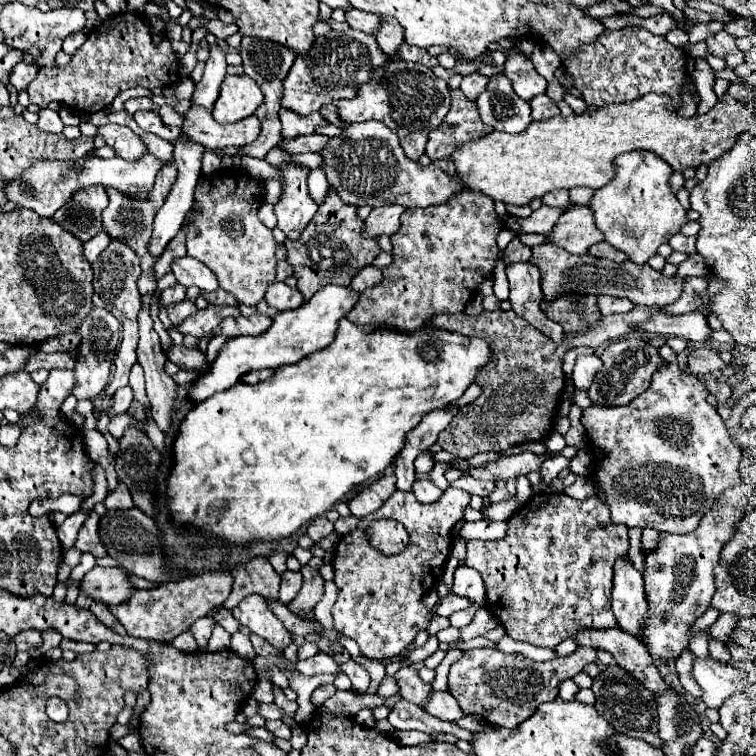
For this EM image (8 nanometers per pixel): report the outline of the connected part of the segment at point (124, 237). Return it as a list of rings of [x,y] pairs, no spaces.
[[[169,164],[159,172],[159,178],[155,180],[153,190],[147,194],[147,200],[131,200],[129,196],[125,196],[123,192],[115,190],[115,188],[107,188],[107,196],[109,196],[109,206],[103,210],[101,220],[103,220],[103,232],[111,238],[111,240],[119,240],[119,242],[127,242],[129,248],[135,250],[135,254],[139,256],[143,274],[139,278],[139,292],[141,294],[155,294],[157,290],[157,282],[155,278],[151,278],[151,266],[155,264],[155,258],[149,252],[149,242],[151,242],[151,234],[153,234],[153,218],[159,210],[159,206],[163,206],[173,182],[177,178],[177,166]]]

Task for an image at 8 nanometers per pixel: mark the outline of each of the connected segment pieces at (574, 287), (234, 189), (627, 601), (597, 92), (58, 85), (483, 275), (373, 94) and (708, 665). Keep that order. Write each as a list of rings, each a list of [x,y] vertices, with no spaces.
[[[539,244],[533,248],[533,256],[529,260],[531,264],[535,264],[541,272],[541,290],[547,302],[553,302],[555,298],[563,296],[563,294],[609,294],[615,298],[627,298],[633,304],[641,304],[641,306],[669,306],[673,304],[681,290],[683,290],[683,280],[667,278],[661,272],[653,270],[649,264],[635,264],[631,260],[625,260],[621,264],[613,262],[613,260],[599,260],[591,254],[583,254],[583,256],[573,256],[567,254],[565,250],[559,250],[553,244]]]
[[[223,168],[213,176],[201,176],[195,186],[193,212],[187,216],[187,220],[191,220],[191,222],[185,222],[187,256],[197,258],[211,272],[215,272],[219,278],[219,286],[223,290],[231,292],[237,298],[237,302],[245,304],[245,306],[255,306],[264,298],[267,286],[275,280],[275,266],[277,266],[277,260],[275,260],[277,246],[275,246],[273,234],[257,218],[257,208],[263,202],[261,190],[263,190],[263,182],[245,174],[239,168],[229,168],[229,170]]]
[[[621,556],[615,562],[615,580],[613,580],[613,596],[611,608],[619,622],[619,628],[637,636],[641,640],[641,622],[647,616],[647,600],[645,586],[641,574],[633,568],[633,564]]]
[[[619,28],[607,30],[597,42],[585,44],[579,50],[565,53],[563,68],[573,78],[573,86],[581,92],[587,106],[605,106],[611,102],[631,102],[649,92],[669,96],[667,108],[677,112],[683,104],[681,94],[689,90],[699,104],[701,98],[693,84],[685,84],[687,78],[687,54],[681,48],[671,46],[665,36],[655,36],[643,28]]]
[[[133,12],[115,14],[111,24],[103,24],[89,32],[87,42],[73,54],[73,60],[63,68],[41,68],[37,78],[27,86],[29,100],[39,108],[49,102],[61,102],[77,112],[105,110],[113,98],[127,88],[165,88],[179,78],[179,60],[171,50],[169,38],[163,38],[159,46],[153,44],[151,28],[145,20]]]
[[[459,190],[451,194],[449,202],[427,206],[423,210],[405,210],[401,214],[401,228],[391,236],[393,242],[393,262],[383,270],[383,280],[361,292],[357,304],[347,312],[347,318],[359,326],[375,328],[397,328],[399,332],[415,332],[423,328],[437,314],[457,314],[465,310],[465,304],[473,296],[473,290],[487,278],[493,278],[499,249],[495,238],[499,232],[497,212],[493,200],[483,194],[469,194],[469,190]]]
[[[387,62],[387,66],[381,66],[373,72],[373,80],[369,84],[359,86],[359,92],[353,100],[335,102],[339,118],[345,122],[385,122],[387,128],[399,134],[403,150],[413,160],[419,160],[419,156],[425,154],[429,132],[443,122],[445,114],[449,112],[449,104],[451,94],[447,82],[437,78],[431,68],[411,62]]]
[[[695,658],[691,676],[699,684],[701,700],[707,708],[721,708],[723,700],[743,692],[751,680],[745,670],[731,668],[713,658]]]

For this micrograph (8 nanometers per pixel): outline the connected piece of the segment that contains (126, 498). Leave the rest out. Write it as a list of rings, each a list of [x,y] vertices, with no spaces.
[[[119,482],[119,486],[107,494],[103,504],[107,506],[107,510],[119,510],[119,508],[133,508],[135,506],[131,500],[131,494],[129,494],[127,486],[123,486],[123,482]]]

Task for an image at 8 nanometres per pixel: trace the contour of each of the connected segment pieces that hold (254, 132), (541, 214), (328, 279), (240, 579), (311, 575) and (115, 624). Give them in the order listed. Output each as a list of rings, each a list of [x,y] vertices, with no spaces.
[[[191,106],[183,114],[181,132],[207,150],[227,146],[241,148],[251,144],[259,136],[259,118],[249,116],[233,124],[219,124],[203,106]]]
[[[541,206],[539,210],[535,210],[529,218],[519,220],[519,218],[509,218],[507,220],[507,228],[521,234],[521,232],[535,232],[535,234],[547,234],[553,230],[557,218],[565,212],[567,208],[549,208],[549,206]]]
[[[329,190],[325,204],[321,204],[317,214],[313,216],[319,218],[319,222],[313,220],[301,234],[299,242],[291,242],[291,240],[285,242],[287,262],[295,270],[297,290],[303,294],[305,300],[309,300],[317,290],[321,290],[327,284],[349,286],[353,276],[361,268],[369,266],[381,252],[375,240],[361,236],[363,220],[357,216],[355,210],[357,210],[355,206],[347,206],[345,202],[341,202],[335,190]]]
[[[253,558],[247,564],[239,564],[233,568],[233,590],[231,596],[223,602],[223,610],[233,610],[239,600],[249,594],[261,594],[267,600],[279,598],[281,576],[273,570],[269,560]]]
[[[303,566],[301,574],[303,574],[303,588],[299,590],[297,598],[289,604],[291,612],[313,610],[315,604],[323,598],[323,584],[325,584],[325,580],[319,574],[319,570],[313,570],[311,566]]]
[[[93,602],[93,606],[89,608],[89,612],[101,622],[101,624],[105,624],[107,628],[113,628],[117,634],[125,634],[125,630],[123,630],[123,626],[119,624],[119,620],[117,618],[113,618],[113,614],[107,610],[107,606],[103,606],[101,602]]]

